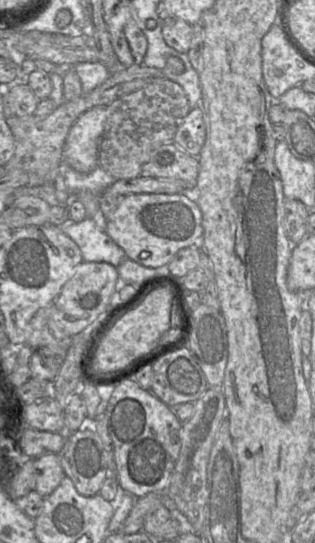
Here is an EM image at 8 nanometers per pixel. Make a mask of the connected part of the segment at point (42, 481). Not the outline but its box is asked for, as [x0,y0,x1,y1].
[34,454,65,498]

